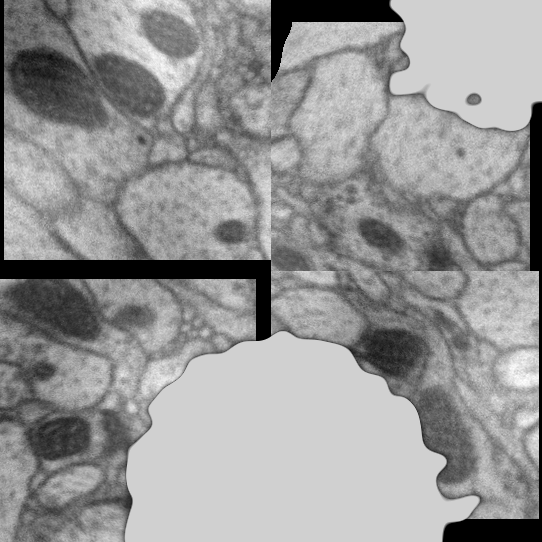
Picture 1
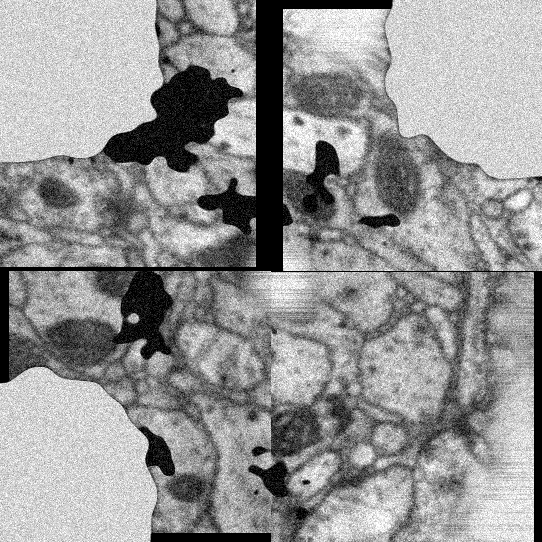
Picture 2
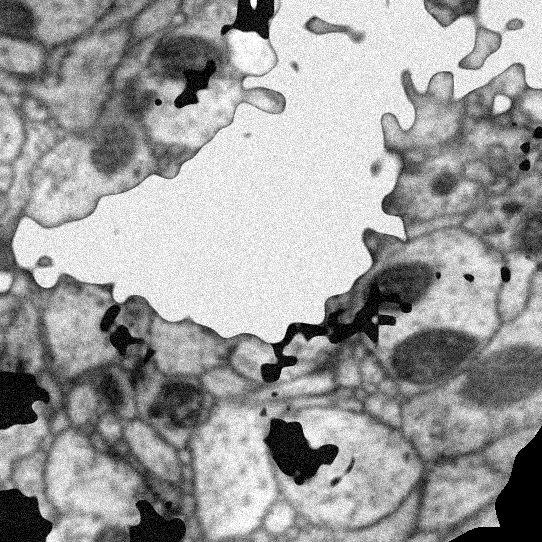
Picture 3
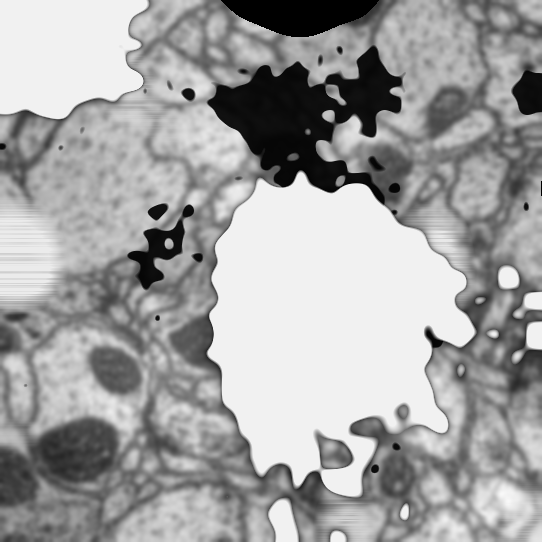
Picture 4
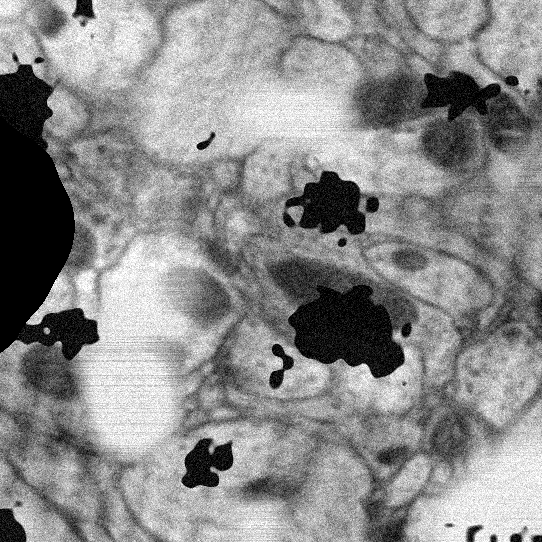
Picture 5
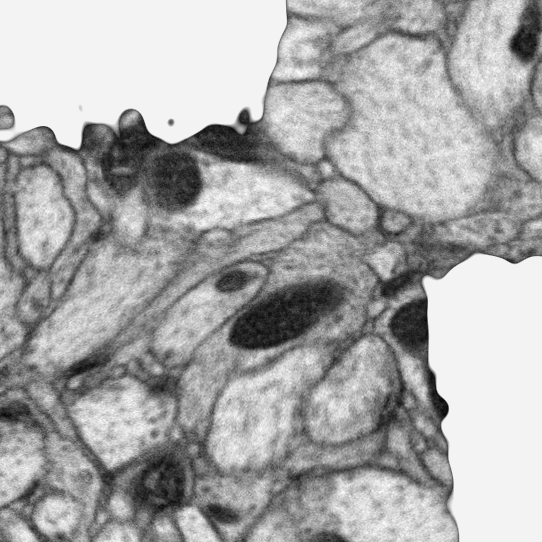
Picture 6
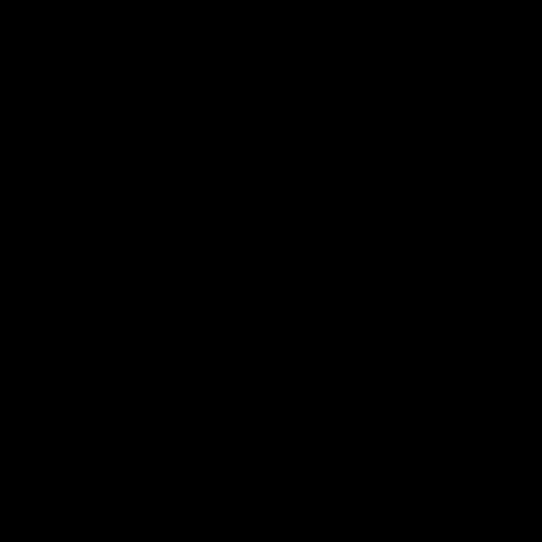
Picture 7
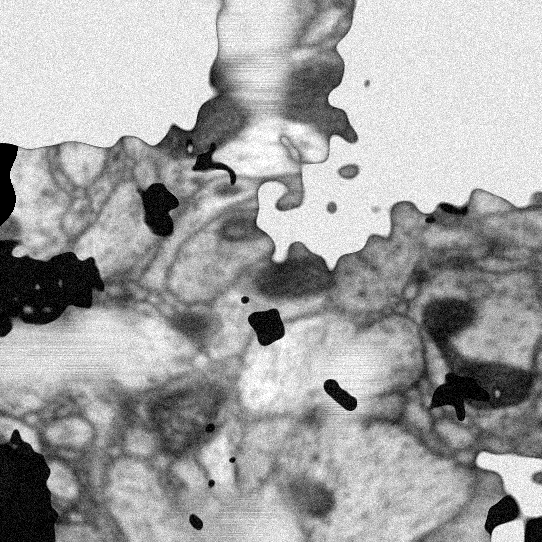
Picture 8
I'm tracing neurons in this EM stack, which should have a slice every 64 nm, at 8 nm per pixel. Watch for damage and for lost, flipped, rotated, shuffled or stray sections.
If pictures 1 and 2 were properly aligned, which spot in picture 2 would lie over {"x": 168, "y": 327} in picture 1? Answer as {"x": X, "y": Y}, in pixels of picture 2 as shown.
{"x": 383, "y": 304}

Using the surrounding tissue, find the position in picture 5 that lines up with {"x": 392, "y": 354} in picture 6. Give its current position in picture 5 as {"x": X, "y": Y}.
{"x": 229, "y": 333}

